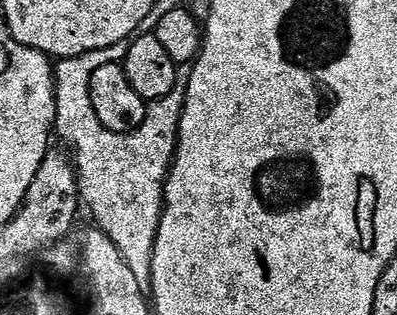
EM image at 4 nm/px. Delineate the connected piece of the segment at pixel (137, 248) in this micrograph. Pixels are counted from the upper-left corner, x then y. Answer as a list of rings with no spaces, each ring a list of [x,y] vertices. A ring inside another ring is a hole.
[[[125,39],[101,51],[62,58],[55,66],[55,133],[70,143],[76,173],[79,176],[79,196],[91,211],[96,226],[109,235],[129,269],[136,276],[143,293],[150,294],[152,257],[156,245],[160,217],[163,214],[164,183],[175,157],[179,141],[181,115],[194,62],[176,66],[177,79],[169,95],[148,102],[145,119],[133,133],[109,131],[94,110],[91,85],[93,73],[100,67],[122,64],[128,57],[131,41]]]

